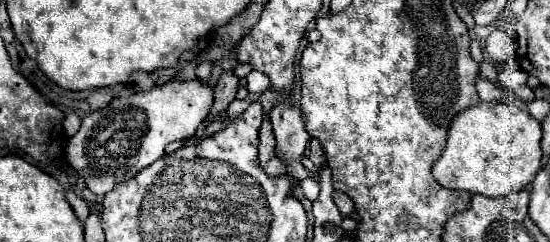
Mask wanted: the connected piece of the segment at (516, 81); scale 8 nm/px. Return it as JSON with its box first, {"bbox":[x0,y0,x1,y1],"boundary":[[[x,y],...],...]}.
{"bbox":[499,61,527,89],"boundary":[[[507,61],[507,63],[503,63],[501,67],[499,67],[499,81],[501,81],[501,85],[505,85],[507,89],[517,89],[517,87],[521,87],[521,85],[525,85],[525,81],[527,81],[527,73],[517,65],[517,63],[513,63],[513,61]]]}

